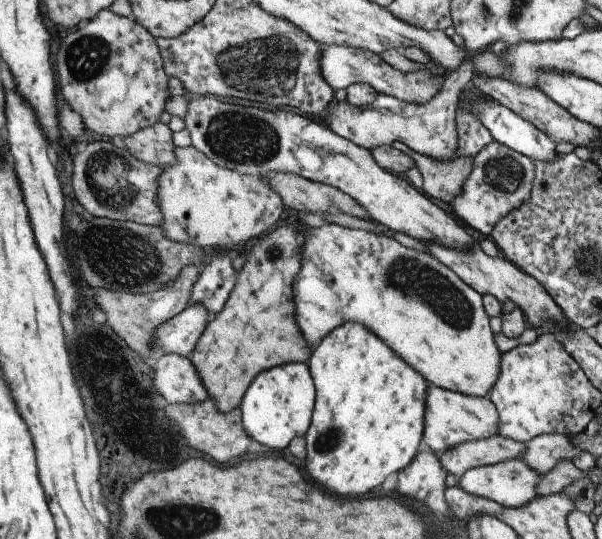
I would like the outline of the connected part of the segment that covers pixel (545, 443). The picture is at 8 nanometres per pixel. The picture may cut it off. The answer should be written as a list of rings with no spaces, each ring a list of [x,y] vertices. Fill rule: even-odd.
[[[542,434],[525,443],[525,452],[520,459],[529,464],[539,475],[551,472],[553,466],[561,460],[572,461],[578,454],[585,450],[576,447],[573,437],[563,434]]]

